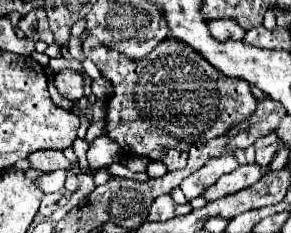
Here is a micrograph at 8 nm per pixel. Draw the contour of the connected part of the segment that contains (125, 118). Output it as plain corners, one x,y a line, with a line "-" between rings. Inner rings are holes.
93,37
83,41
83,53
113,83
113,97
107,101
105,117
107,135
119,143
123,153
161,161
167,171
187,165
187,153
193,143
225,135
229,127
255,109
255,97
245,79
221,75
201,55
193,55
189,47
181,47
169,37
139,61
107,49

